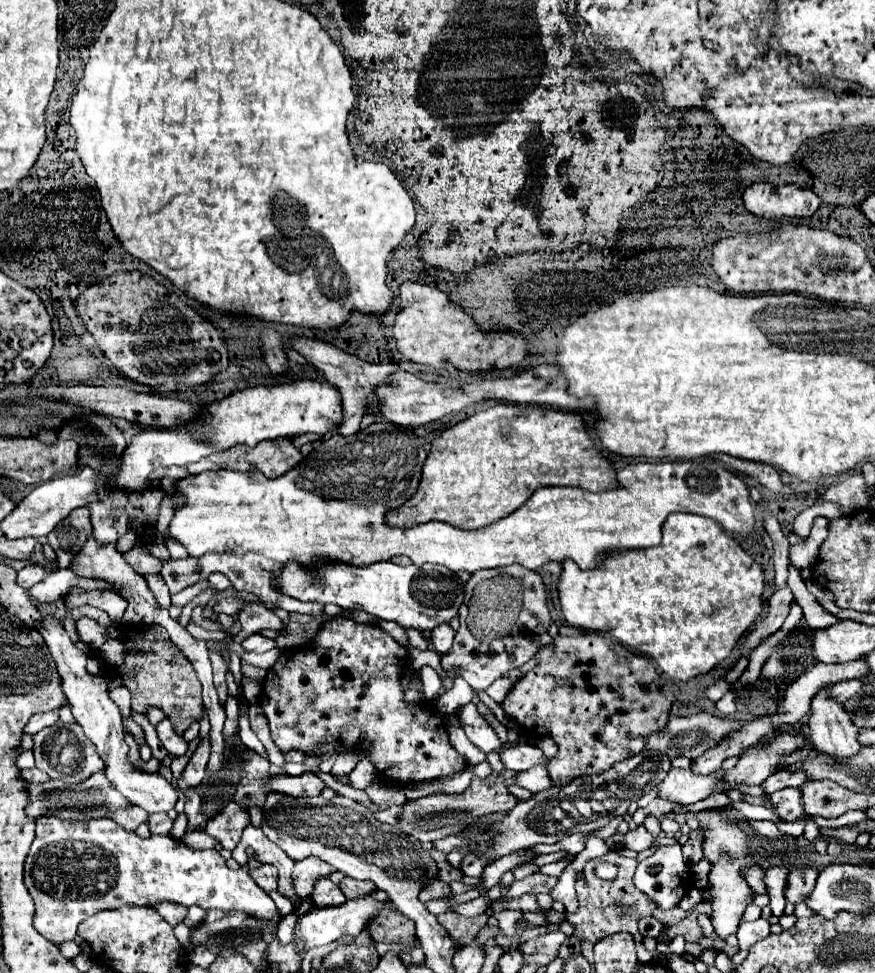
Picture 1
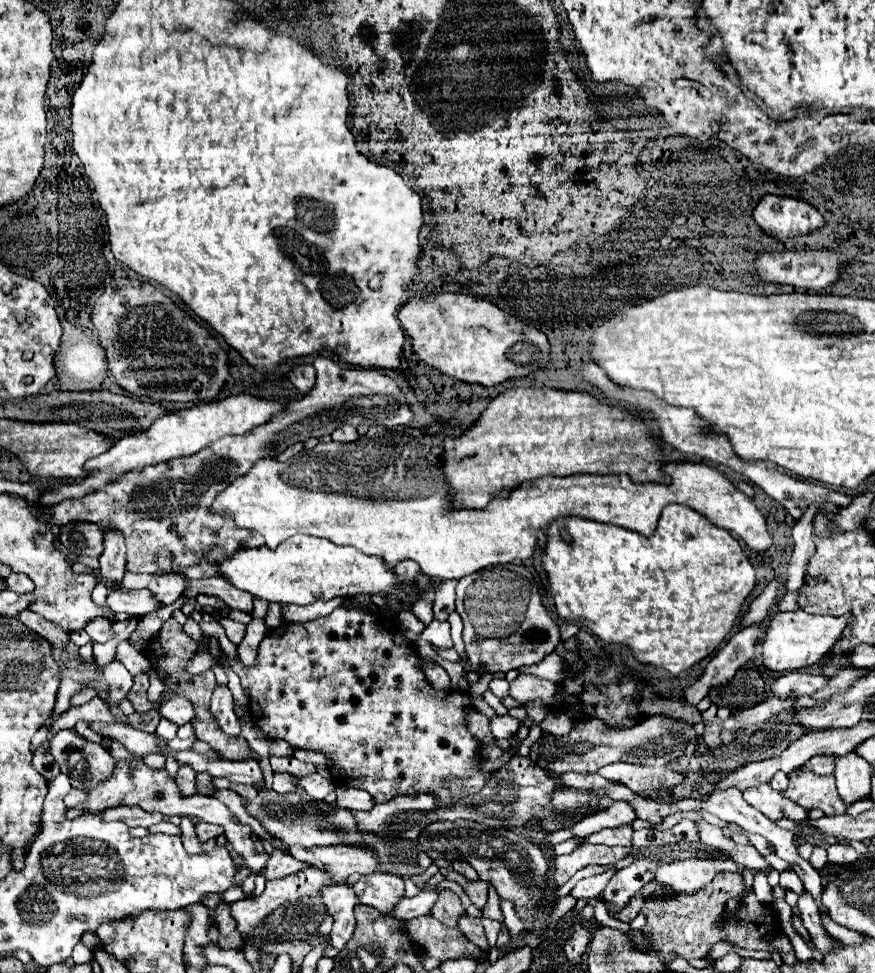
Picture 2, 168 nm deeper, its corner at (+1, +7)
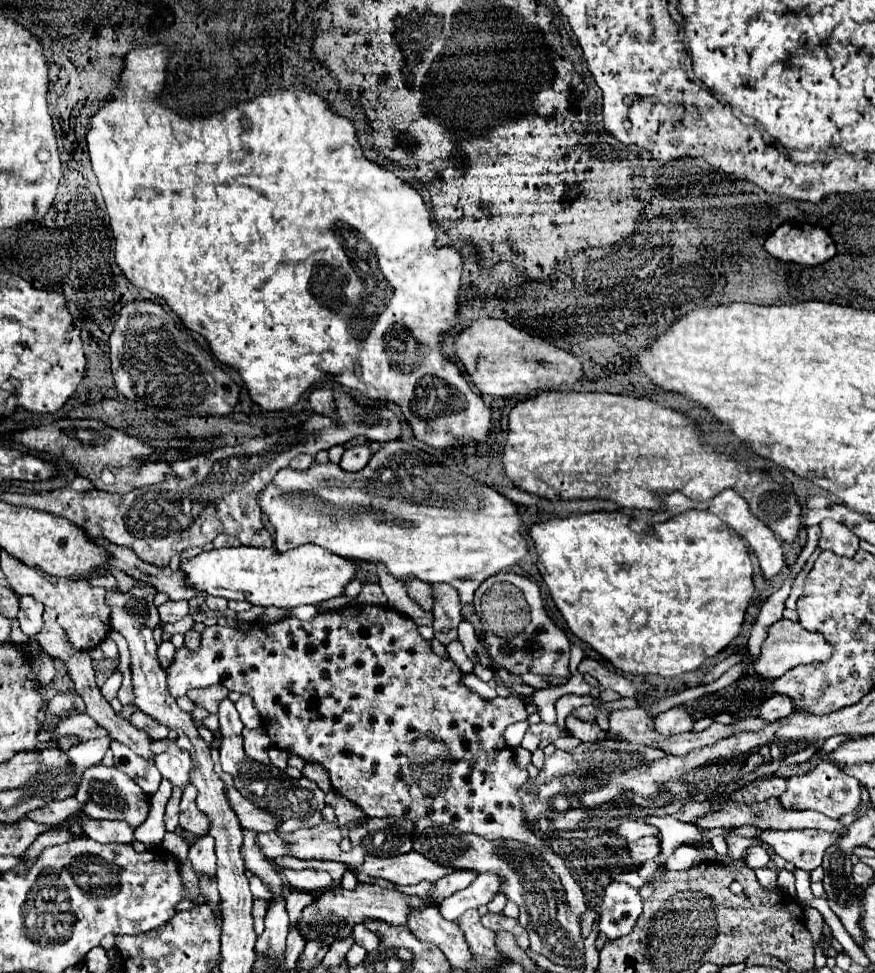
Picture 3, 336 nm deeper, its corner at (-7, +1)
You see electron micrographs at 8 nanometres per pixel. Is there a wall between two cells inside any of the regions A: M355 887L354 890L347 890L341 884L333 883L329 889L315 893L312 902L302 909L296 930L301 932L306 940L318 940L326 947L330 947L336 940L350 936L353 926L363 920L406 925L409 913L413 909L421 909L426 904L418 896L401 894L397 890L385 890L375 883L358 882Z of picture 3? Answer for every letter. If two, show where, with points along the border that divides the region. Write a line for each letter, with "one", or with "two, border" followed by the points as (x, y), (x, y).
A: one

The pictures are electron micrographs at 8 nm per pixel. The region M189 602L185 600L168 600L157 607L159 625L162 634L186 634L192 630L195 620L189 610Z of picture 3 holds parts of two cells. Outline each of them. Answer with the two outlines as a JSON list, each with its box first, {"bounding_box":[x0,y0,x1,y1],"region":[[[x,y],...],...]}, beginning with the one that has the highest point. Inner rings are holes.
[{"bounding_box":[157,599,189,623],"region":[[[172,599],[168,600],[157,607],[159,620],[163,623],[173,623],[177,622],[185,615],[189,614],[189,602],[185,600],[174,601]]]},{"bounding_box":[159,612,195,634],"region":[[[191,612],[185,617],[177,620],[177,622],[173,623],[163,623],[159,622],[160,630],[162,630],[162,634],[186,634],[186,632],[192,630],[192,627],[195,624],[195,620],[192,617]]]}]

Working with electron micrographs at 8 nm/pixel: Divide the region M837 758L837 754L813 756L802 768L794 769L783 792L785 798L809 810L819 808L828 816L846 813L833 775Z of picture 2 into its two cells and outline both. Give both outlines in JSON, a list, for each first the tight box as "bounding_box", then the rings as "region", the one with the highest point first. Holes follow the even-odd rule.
[{"bounding_box":[803,754,837,775],"region":[[[837,754],[813,756],[803,765],[803,771],[815,772],[818,775],[833,775]]]},{"bounding_box":[783,768,847,816],"region":[[[802,768],[794,769],[789,773],[789,784],[783,795],[803,808],[819,808],[824,815],[837,816],[847,811],[834,775],[818,775],[815,772],[803,771]]]}]

